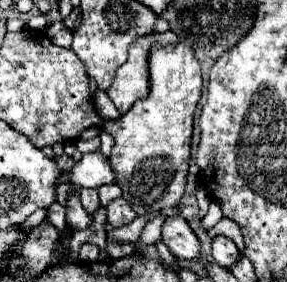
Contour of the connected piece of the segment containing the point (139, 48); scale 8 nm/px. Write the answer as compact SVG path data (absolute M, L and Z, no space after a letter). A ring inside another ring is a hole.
M143 36L131 44L129 60L123 66L119 66L115 80L107 90L119 114L127 113L137 100L143 100L149 94L151 82L149 82L147 58L153 48L153 40L155 40L153 36Z

